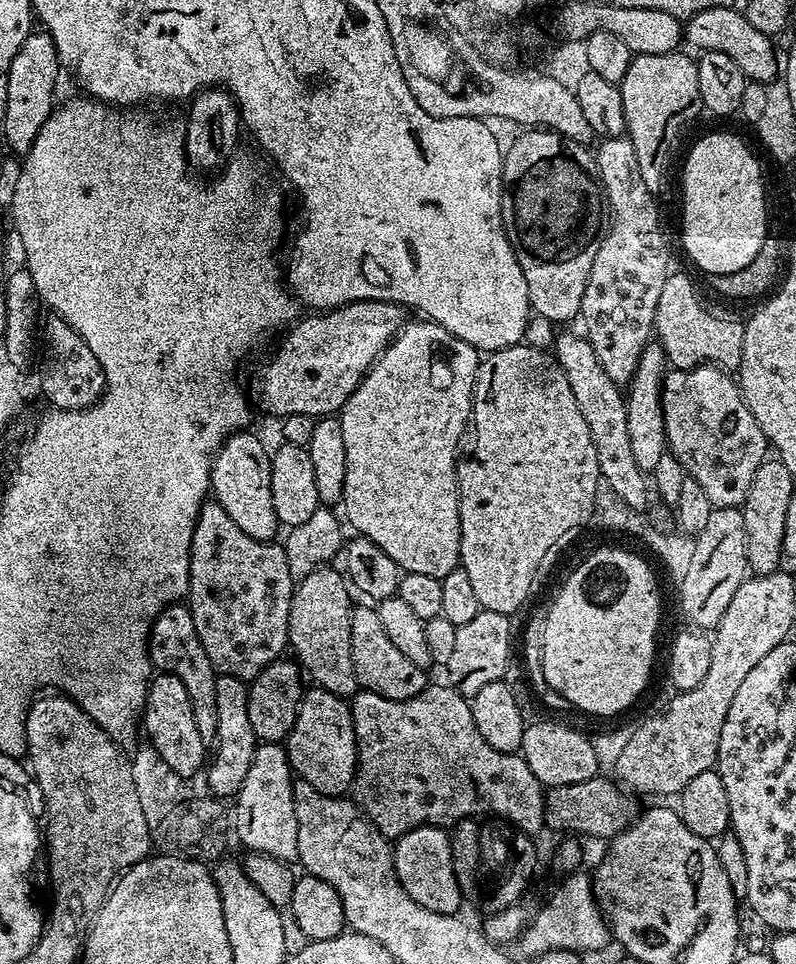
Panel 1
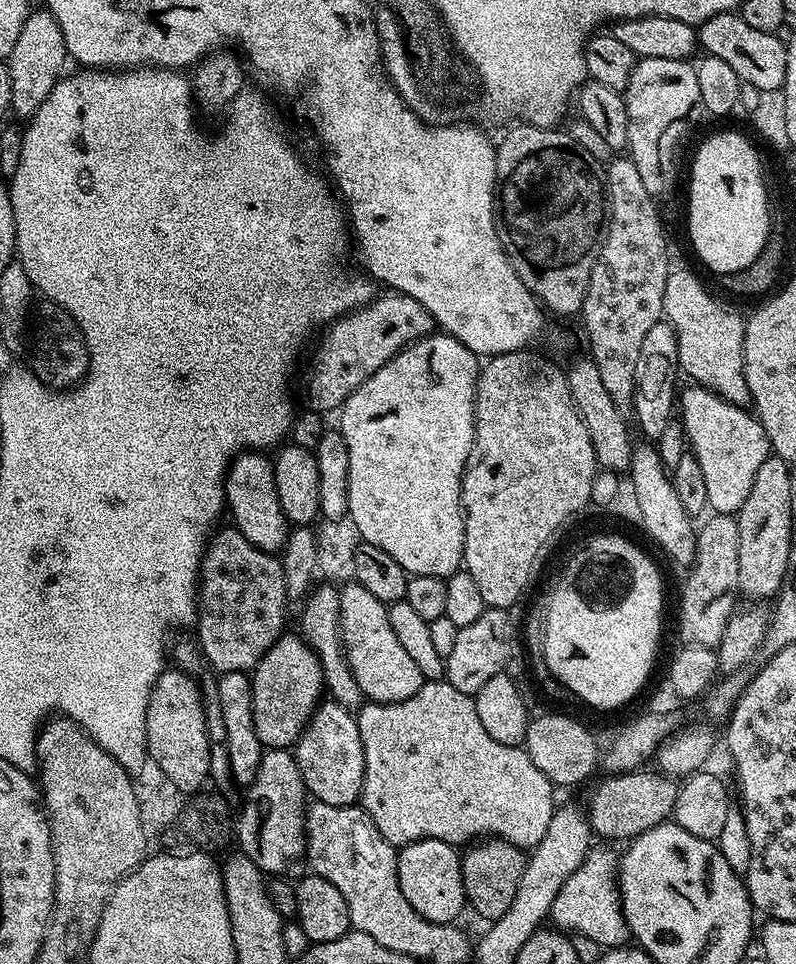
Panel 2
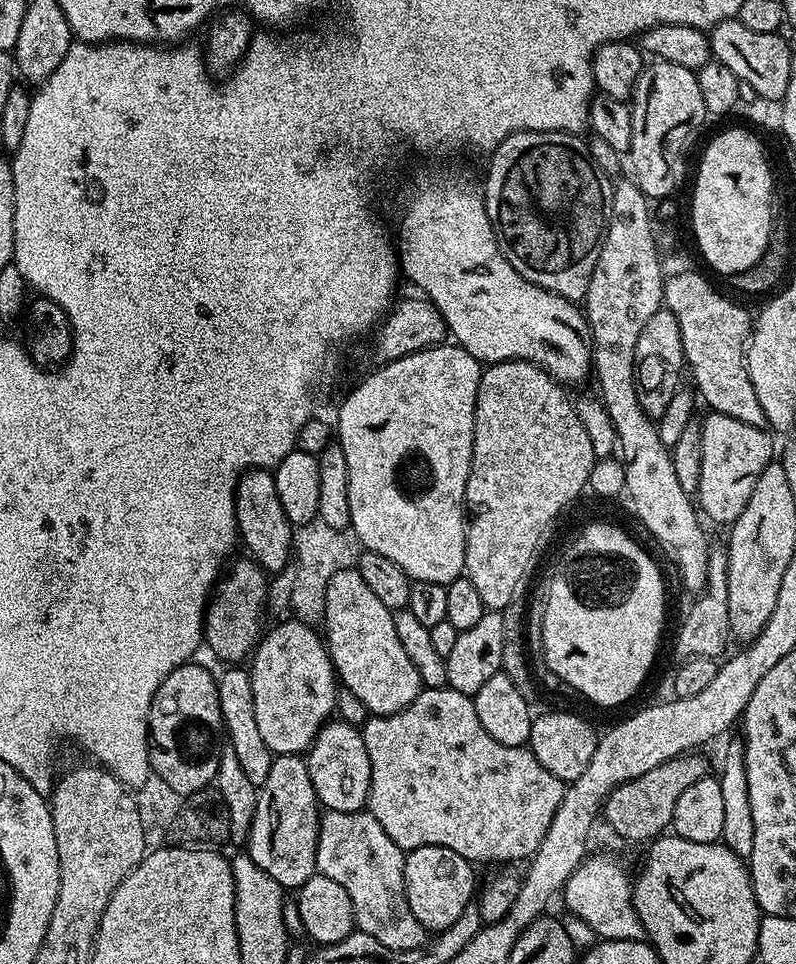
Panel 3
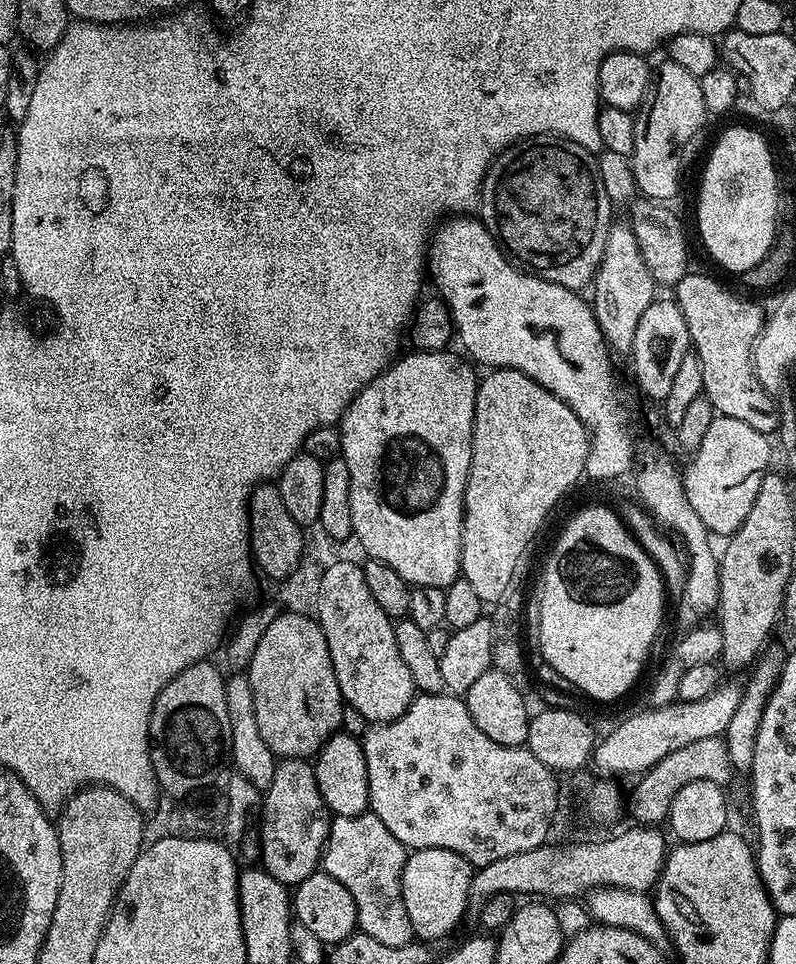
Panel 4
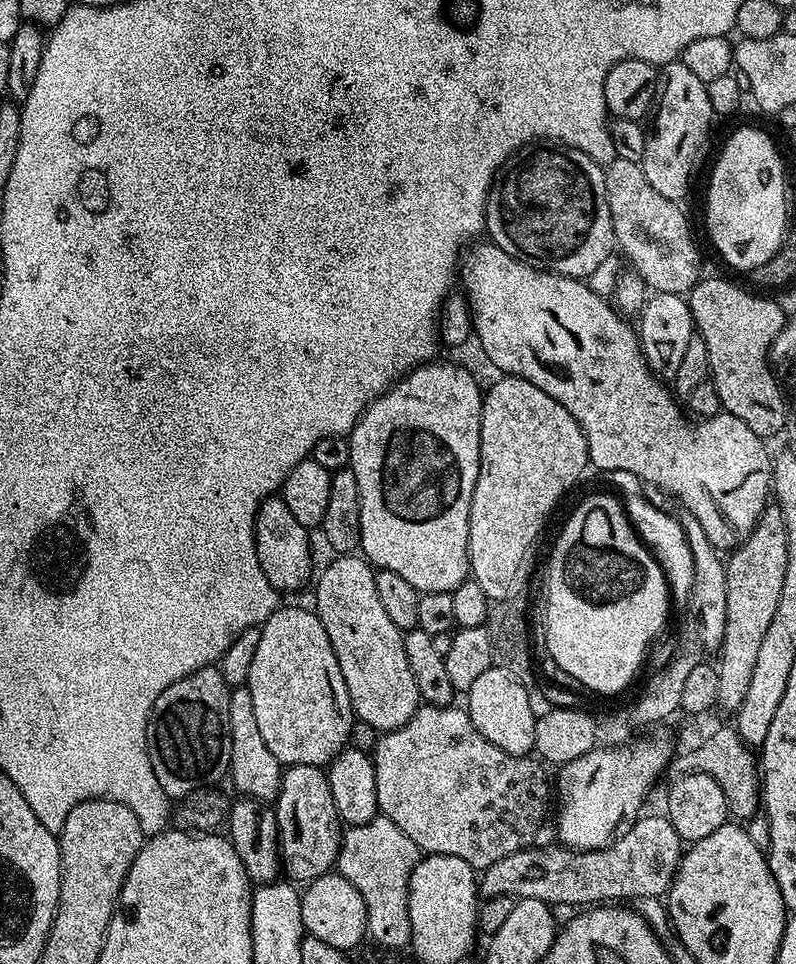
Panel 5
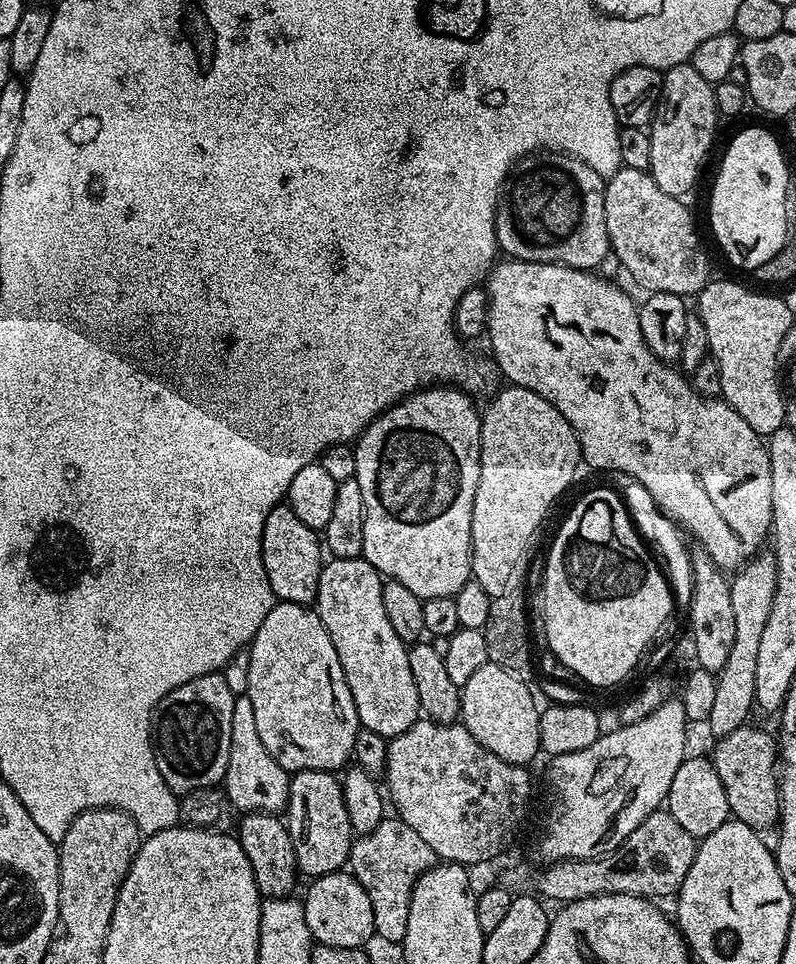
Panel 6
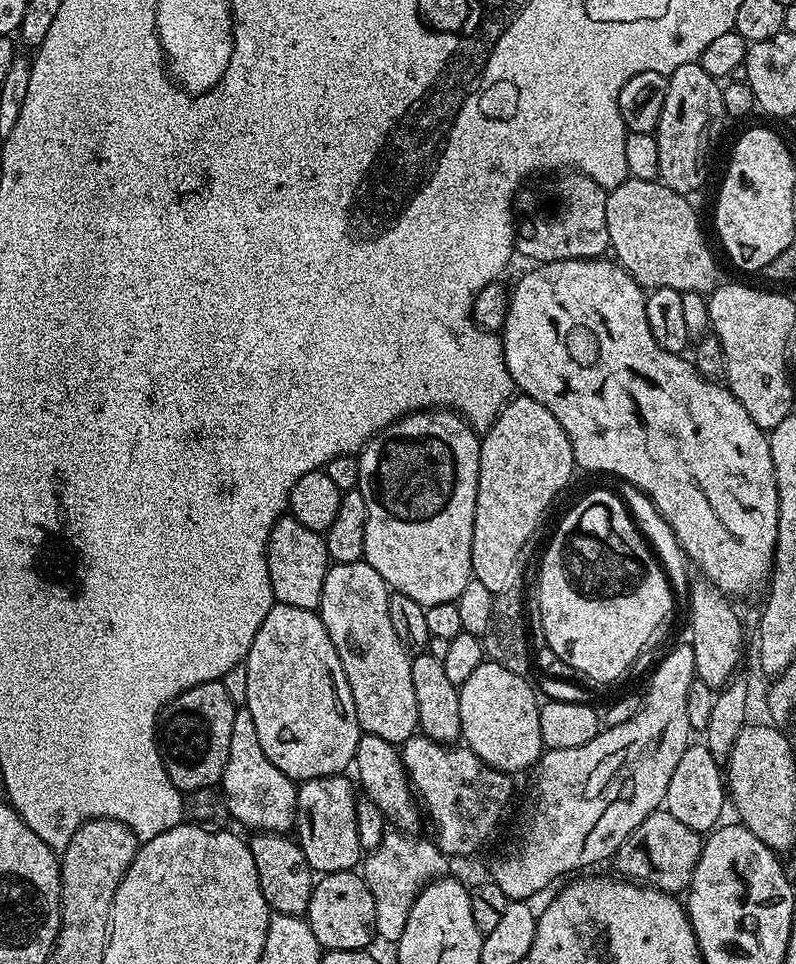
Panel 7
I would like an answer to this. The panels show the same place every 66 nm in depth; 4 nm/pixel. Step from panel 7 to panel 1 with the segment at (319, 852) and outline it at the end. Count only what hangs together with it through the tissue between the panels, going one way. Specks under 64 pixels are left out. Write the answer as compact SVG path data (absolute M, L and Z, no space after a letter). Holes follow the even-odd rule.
M280 742L257 743L246 782L242 782L234 797L234 836L245 844L249 853L260 853L285 862L297 859L298 814L294 814L293 783L287 747Z

